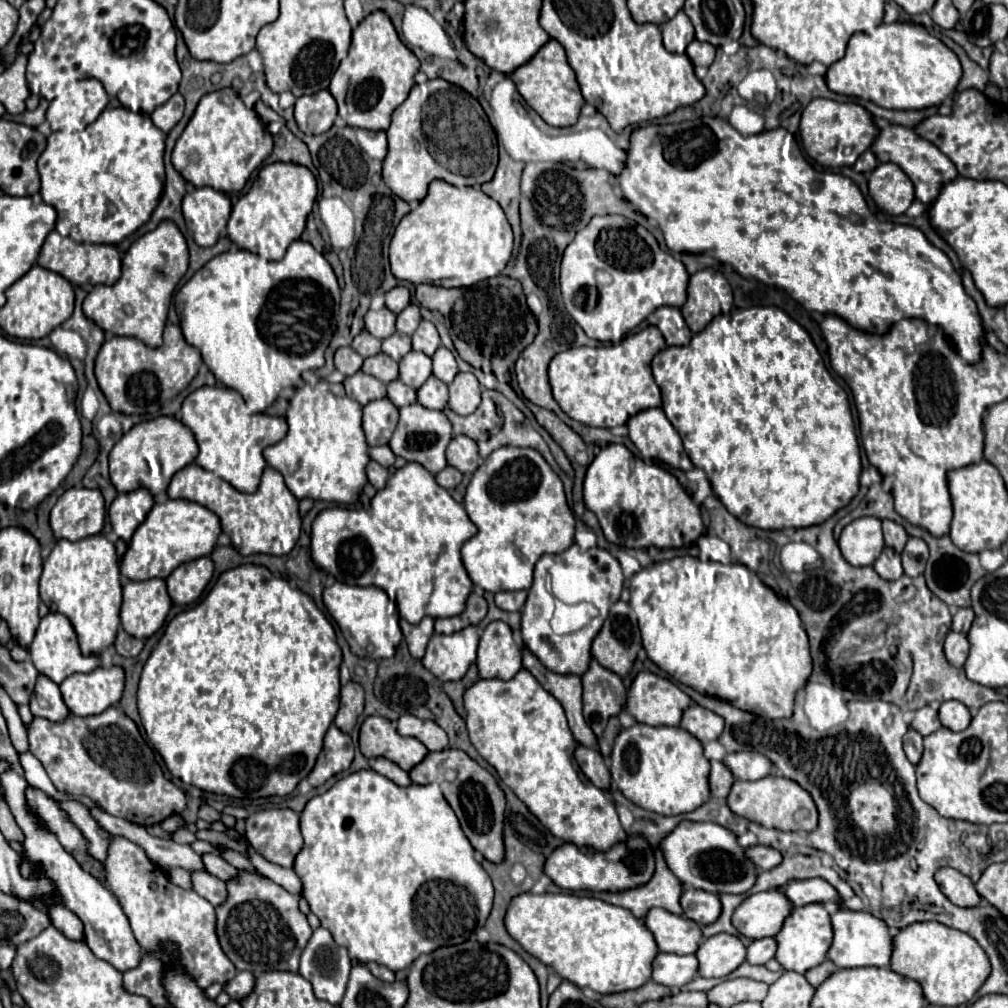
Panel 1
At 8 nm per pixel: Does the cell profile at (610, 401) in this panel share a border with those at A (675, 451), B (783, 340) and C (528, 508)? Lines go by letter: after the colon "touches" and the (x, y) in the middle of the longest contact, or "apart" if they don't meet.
A: touches (641, 411)
B: touches (654, 378)
C: apart

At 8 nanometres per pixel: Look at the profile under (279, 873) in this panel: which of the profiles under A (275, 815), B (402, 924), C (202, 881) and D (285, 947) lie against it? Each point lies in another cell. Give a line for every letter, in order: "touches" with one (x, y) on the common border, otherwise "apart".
A: touches (268, 860)
B: touches (299, 878)
C: apart
D: touches (276, 883)

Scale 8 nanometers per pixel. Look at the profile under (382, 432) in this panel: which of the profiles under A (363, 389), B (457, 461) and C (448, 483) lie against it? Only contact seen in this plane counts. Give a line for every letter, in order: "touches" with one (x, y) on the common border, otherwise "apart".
A: touches (372, 401)
B: apart
C: apart

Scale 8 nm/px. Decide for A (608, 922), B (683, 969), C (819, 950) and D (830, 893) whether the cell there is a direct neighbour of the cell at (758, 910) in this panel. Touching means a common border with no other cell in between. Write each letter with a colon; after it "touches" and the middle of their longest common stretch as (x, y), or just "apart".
A: apart
B: apart
C: touches (784, 921)
D: touches (787, 897)

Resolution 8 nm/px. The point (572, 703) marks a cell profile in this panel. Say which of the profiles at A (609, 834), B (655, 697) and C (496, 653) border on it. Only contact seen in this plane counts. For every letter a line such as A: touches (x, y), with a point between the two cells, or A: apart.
A: touches (557, 702)
B: apart
C: touches (521, 658)

